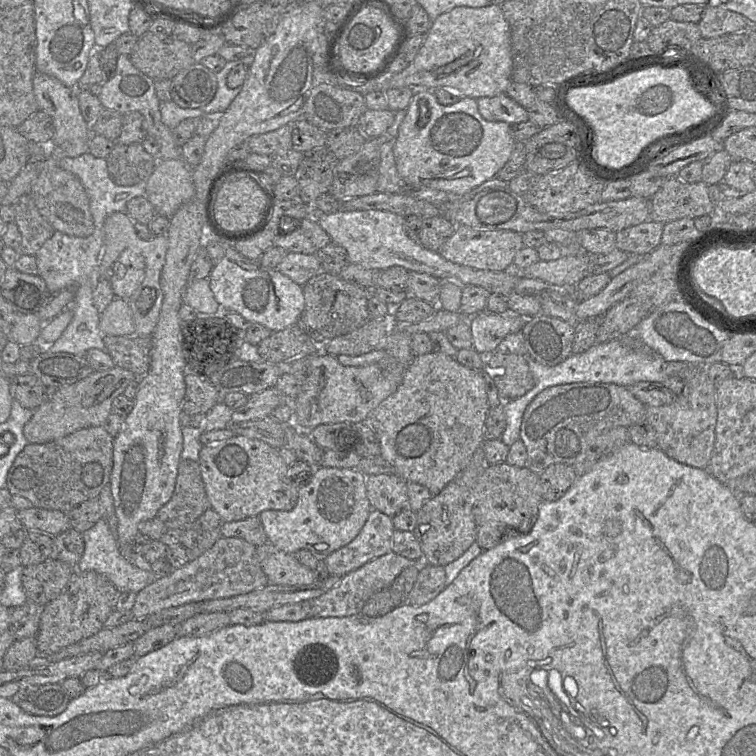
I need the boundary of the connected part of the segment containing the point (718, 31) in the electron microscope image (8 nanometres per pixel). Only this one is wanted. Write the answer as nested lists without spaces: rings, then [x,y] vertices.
[[[704,6],[704,13],[698,22],[702,38],[713,38],[730,33],[746,32],[750,25],[747,19],[723,7]]]

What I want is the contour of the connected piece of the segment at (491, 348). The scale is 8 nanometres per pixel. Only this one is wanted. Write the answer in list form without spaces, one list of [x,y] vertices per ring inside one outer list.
[[[508,310],[502,313],[483,311],[466,318],[471,327],[473,349],[484,356],[497,351],[507,335],[521,332],[527,319]]]

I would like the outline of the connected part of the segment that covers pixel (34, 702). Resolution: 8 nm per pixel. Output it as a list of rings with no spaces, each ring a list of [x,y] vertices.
[[[61,683],[41,685],[27,697],[12,698],[25,712],[38,716],[56,716],[68,706],[71,698]]]

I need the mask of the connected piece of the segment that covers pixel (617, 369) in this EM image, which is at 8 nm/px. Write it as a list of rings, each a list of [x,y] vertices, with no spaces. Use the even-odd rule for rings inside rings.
[[[633,334],[605,343],[596,343],[585,352],[572,353],[567,359],[555,366],[542,365],[527,354],[524,357],[533,375],[535,385],[523,396],[503,402],[506,428],[500,439],[509,447],[520,440],[520,428],[525,409],[546,388],[578,382],[615,383],[619,386],[628,387],[641,381],[662,384],[668,378],[665,368],[665,362],[667,361],[654,353]]]

